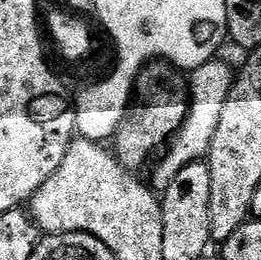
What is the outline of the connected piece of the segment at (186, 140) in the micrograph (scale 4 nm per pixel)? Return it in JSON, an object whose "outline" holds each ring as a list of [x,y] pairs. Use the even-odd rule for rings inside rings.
{"outline":[[[214,59],[203,63],[198,69],[192,70],[189,77],[189,114],[181,129],[174,135],[167,148],[160,154],[159,160],[152,166],[154,190],[163,191],[191,163],[208,158],[211,139],[215,139],[215,130],[219,128],[219,118],[223,115],[223,103],[227,103],[229,92],[235,80],[234,70],[229,70],[229,65],[222,59]]]}

